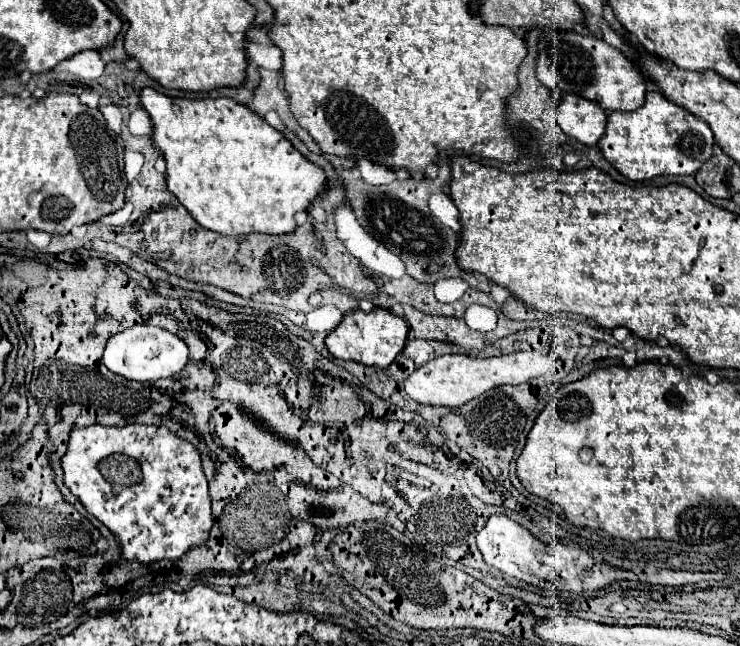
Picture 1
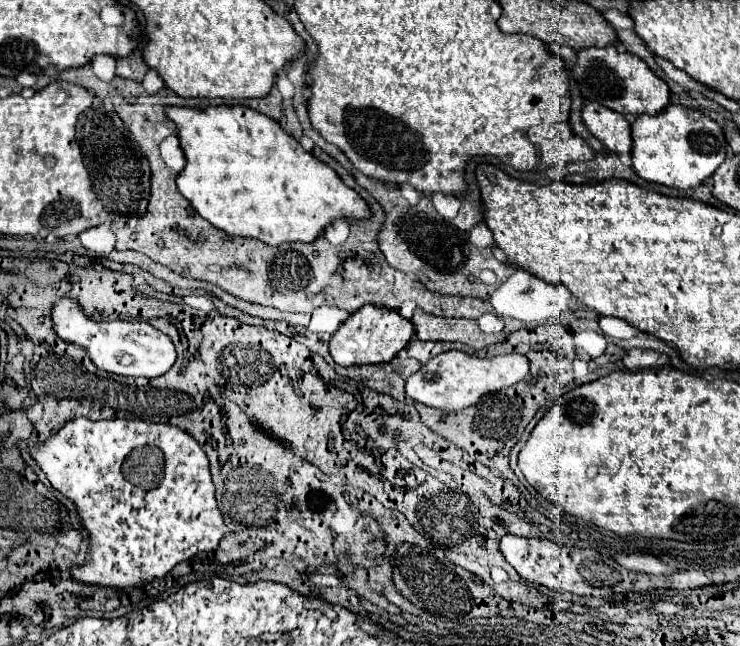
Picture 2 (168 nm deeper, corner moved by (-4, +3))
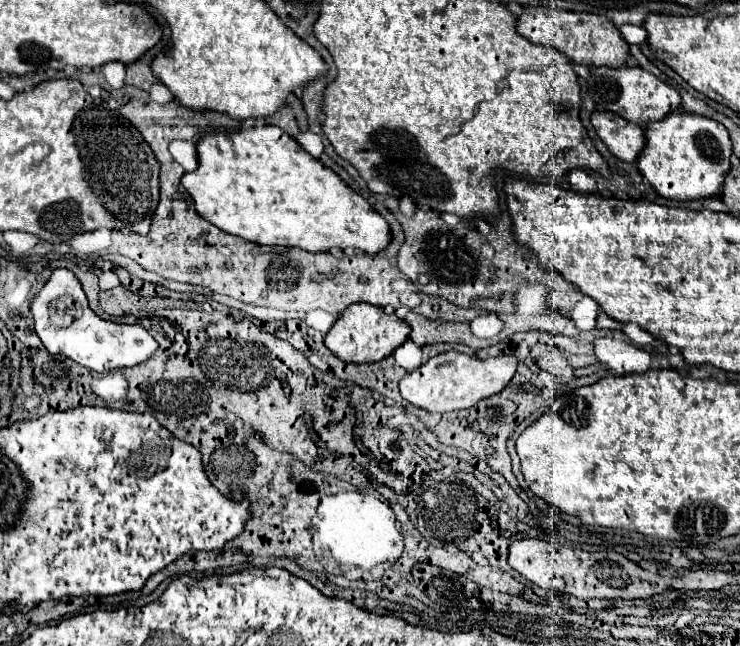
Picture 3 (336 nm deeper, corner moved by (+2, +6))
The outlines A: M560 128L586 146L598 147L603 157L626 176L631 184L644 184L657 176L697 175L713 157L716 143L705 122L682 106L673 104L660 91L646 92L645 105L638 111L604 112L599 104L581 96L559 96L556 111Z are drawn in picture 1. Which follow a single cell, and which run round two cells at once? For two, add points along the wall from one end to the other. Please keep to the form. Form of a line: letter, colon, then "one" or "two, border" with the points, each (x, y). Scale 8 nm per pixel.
A: two, border (608, 113), (604, 134), (598, 142), (598, 146)

